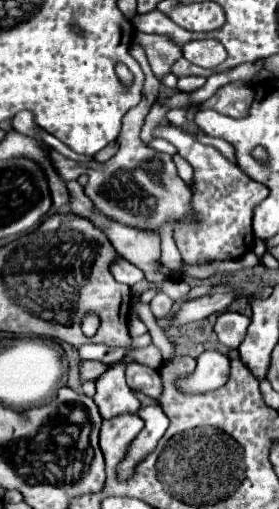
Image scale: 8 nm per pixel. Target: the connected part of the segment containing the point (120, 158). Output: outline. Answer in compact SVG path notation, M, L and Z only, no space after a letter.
M131 45L129 53L138 61L145 74L143 97L140 103L130 109L122 119L118 153L106 163L92 165L84 193L94 203L94 207L100 209L100 213L110 217L112 221L144 231L158 231L160 225L166 221L180 223L182 219L196 219L196 211L192 209L190 203L192 191L178 177L172 157L166 153L158 153L140 141L141 129L151 105L159 96L161 82L154 76L141 45Z

